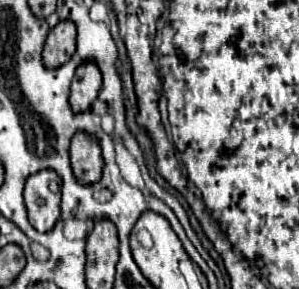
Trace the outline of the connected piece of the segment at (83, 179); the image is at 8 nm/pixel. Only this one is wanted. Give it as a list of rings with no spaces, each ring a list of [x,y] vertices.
[[[78,132],[70,144],[70,166],[80,184],[94,184],[102,176],[102,154],[98,142],[88,134]]]

